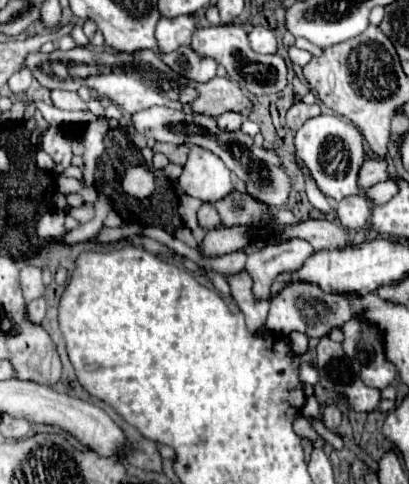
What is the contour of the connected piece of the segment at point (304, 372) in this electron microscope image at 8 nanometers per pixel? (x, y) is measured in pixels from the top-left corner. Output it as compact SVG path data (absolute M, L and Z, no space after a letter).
M302 363L302 365L298 367L298 375L300 375L300 381L302 381L302 383L310 383L310 385L316 385L316 383L318 383L316 369L314 369L314 365L310 365L310 363Z

